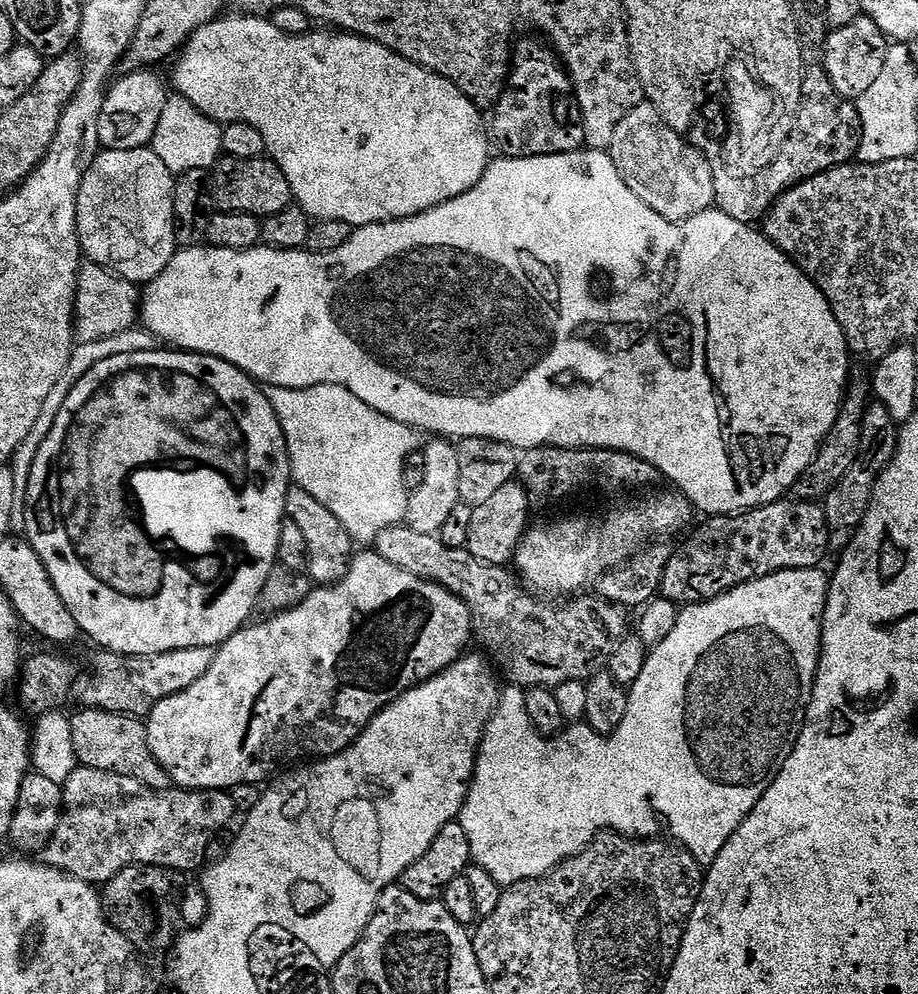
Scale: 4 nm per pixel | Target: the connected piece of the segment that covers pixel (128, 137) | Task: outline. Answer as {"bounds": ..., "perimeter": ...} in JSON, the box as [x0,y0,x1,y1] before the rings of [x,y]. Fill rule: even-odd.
{"bounds":[98,70,166,150],"perimeter":[[[152,70],[130,72],[121,75],[121,80],[118,82],[116,80],[107,89],[107,95],[104,98],[104,105],[102,106],[102,114],[98,118],[98,138],[100,139],[101,149],[134,150],[135,148],[151,145],[152,135],[158,126],[158,118],[162,118],[162,110],[164,109],[164,101],[166,99],[164,84],[155,76],[156,74]]]}

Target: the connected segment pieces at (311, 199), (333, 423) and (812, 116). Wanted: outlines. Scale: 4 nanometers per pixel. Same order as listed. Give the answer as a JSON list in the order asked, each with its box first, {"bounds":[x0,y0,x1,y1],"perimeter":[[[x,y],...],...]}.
[{"bounds":[172,14,490,229],"perimeter":[[[247,14],[235,15],[217,18],[194,33],[175,61],[177,64],[172,72],[172,84],[176,88],[173,89],[188,99],[195,108],[202,110],[202,114],[218,121],[221,126],[225,124],[254,126],[254,130],[262,134],[265,153],[278,165],[282,174],[286,174],[286,182],[290,182],[295,203],[303,208],[304,213],[313,221],[346,222],[352,225],[353,229],[365,228],[368,224],[385,224],[391,220],[401,220],[428,212],[478,186],[490,163],[490,155],[488,156],[490,136],[486,131],[485,117],[484,120],[480,117],[483,116],[481,109],[477,108],[474,101],[468,100],[466,94],[458,90],[458,86],[454,86],[446,78],[434,74],[428,68],[418,66],[402,58],[398,53],[391,52],[376,40],[367,40],[365,36],[337,34],[332,30],[316,30],[320,32],[312,32],[309,36],[291,36],[290,33],[283,32],[278,25],[271,24],[273,22],[271,19]]]},{"bounds":[267,386,422,546],"perimeter":[[[342,386],[268,388],[267,393],[286,438],[295,487],[318,498],[318,502],[322,502],[322,506],[342,522],[352,541],[360,546],[371,545],[382,530],[405,523],[410,488],[404,485],[404,463],[411,458],[416,447],[421,447],[422,436],[417,429],[394,422],[394,418],[386,418],[386,414],[378,414],[374,406],[366,406],[362,398],[354,398],[354,394]]]},{"bounds":[714,63,861,226],"perimeter":[[[823,63],[818,66],[807,66],[804,70],[804,81],[800,96],[796,96],[796,108],[792,108],[792,124],[788,124],[788,132],[784,132],[784,140],[780,144],[762,144],[760,152],[770,152],[770,158],[764,166],[760,166],[752,174],[744,174],[743,178],[736,178],[732,170],[724,170],[718,174],[714,182],[715,209],[733,218],[736,222],[752,226],[759,223],[767,215],[769,209],[785,193],[794,186],[824,173],[828,169],[838,165],[851,163],[855,159],[857,150],[860,148],[861,120],[860,112],[853,101],[841,98],[834,86],[830,86],[830,78],[826,74]]]}]

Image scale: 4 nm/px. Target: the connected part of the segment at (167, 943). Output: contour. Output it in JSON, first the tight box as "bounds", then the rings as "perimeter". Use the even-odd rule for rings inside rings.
{"bounds":[102,864,185,953],"perimeter":[[[132,864],[119,872],[113,880],[108,881],[102,888],[104,913],[118,931],[132,944],[133,949],[144,952],[167,953],[177,939],[176,919],[180,916],[180,899],[184,896],[185,873],[174,868],[159,868],[149,864]]]}

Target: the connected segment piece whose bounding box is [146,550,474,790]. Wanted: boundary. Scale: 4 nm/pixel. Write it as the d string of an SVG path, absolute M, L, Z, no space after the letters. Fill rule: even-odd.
M375 550L357 551L344 574L345 576L337 584L328 584L325 588L313 587L310 595L298 606L277 616L261 619L259 621L261 624L253 623L235 632L226 643L216 648L214 666L206 670L203 678L198 678L194 686L170 698L162 698L162 702L158 702L158 706L154 706L148 713L146 727L150 750L154 758L158 758L166 774L170 774L175 787L185 790L233 790L232 788L240 788L243 784L256 784L259 780L267 781L275 777L281 771L279 768L283 764L315 762L323 760L325 756L336 756L339 752L346 751L360 737L364 727L385 706L394 703L399 696L406 694L411 688L416 688L434 679L440 672L445 672L465 655L467 648L464 647L467 646L468 639L471 641L474 636L472 615L466 605L441 584L432 584L429 580L418 578L406 570L398 570L398 566L390 566L390 562L386 562L386 558L382 558Z

